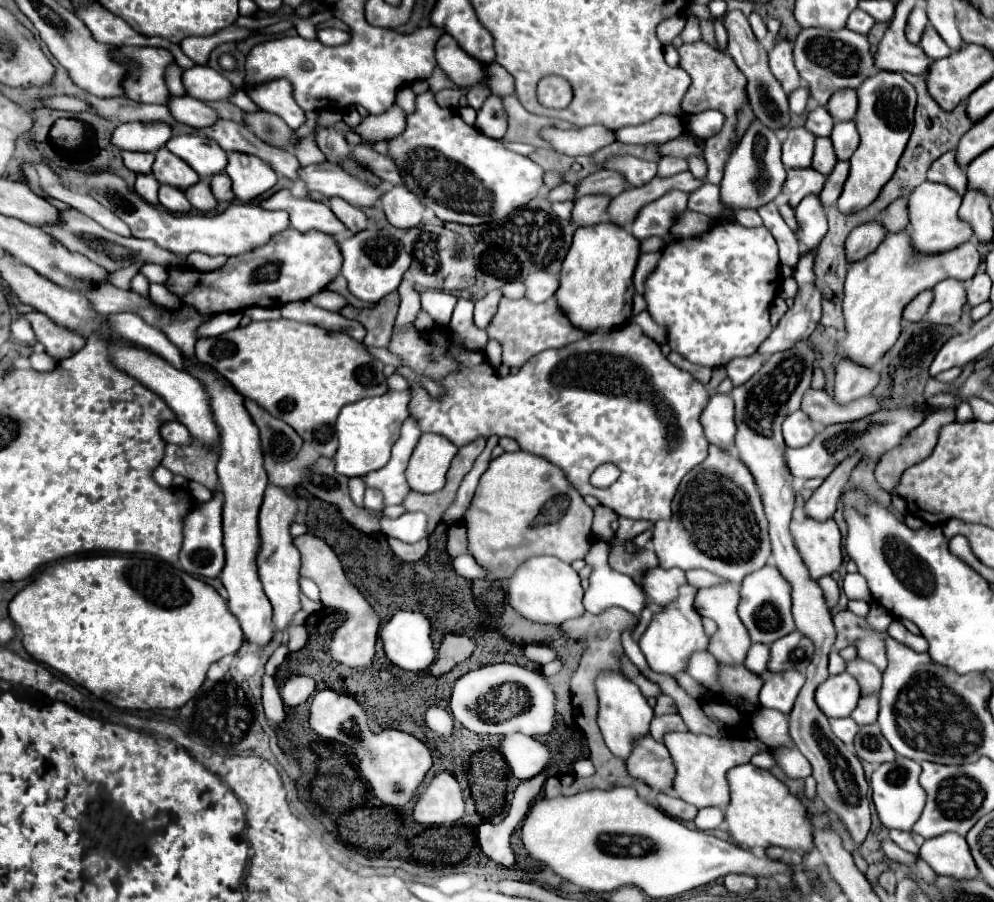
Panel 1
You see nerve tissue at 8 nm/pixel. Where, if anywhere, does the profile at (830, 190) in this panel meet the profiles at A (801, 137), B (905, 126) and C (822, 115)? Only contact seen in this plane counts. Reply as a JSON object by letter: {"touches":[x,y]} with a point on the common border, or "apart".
{"A":"apart","B":{"touches":[843,182]},"C":"apart"}

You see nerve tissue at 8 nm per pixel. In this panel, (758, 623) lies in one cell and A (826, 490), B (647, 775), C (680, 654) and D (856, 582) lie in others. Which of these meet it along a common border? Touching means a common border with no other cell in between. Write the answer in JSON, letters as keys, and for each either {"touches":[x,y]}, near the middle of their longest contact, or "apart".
{"A":"apart","B":"apart","C":"apart","D":"apart"}

